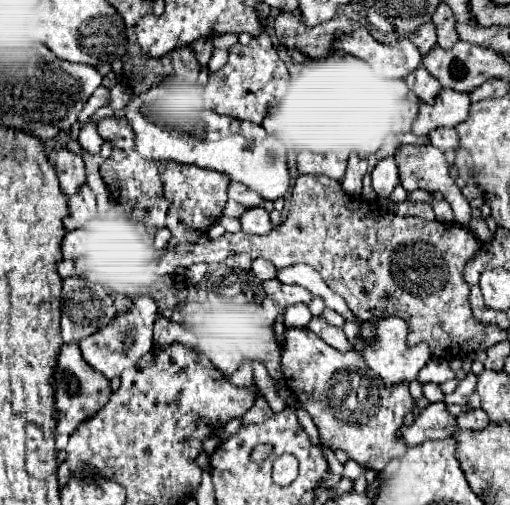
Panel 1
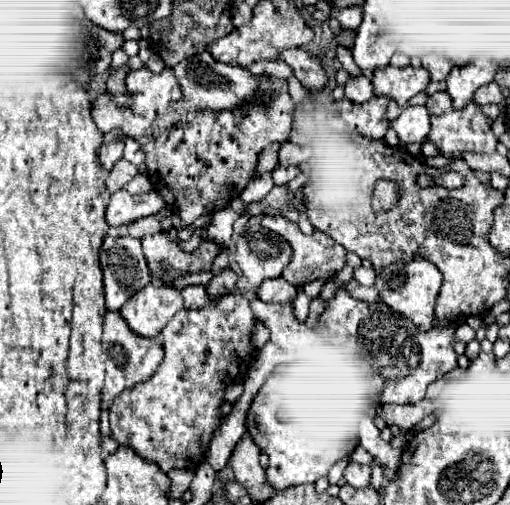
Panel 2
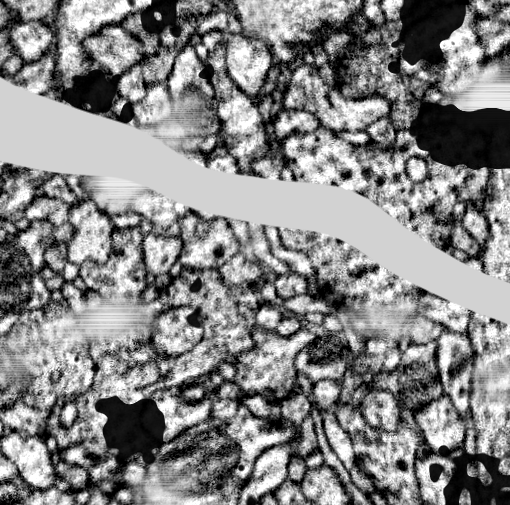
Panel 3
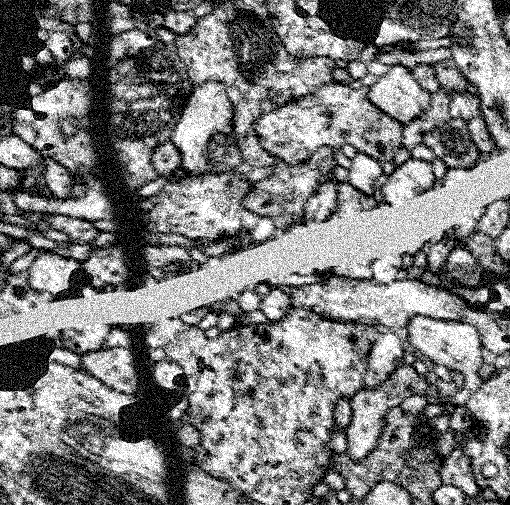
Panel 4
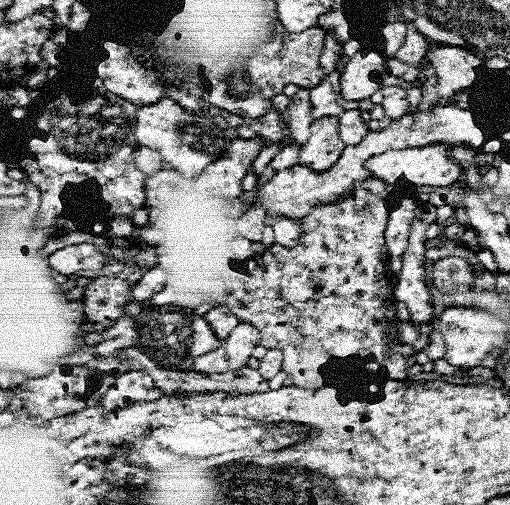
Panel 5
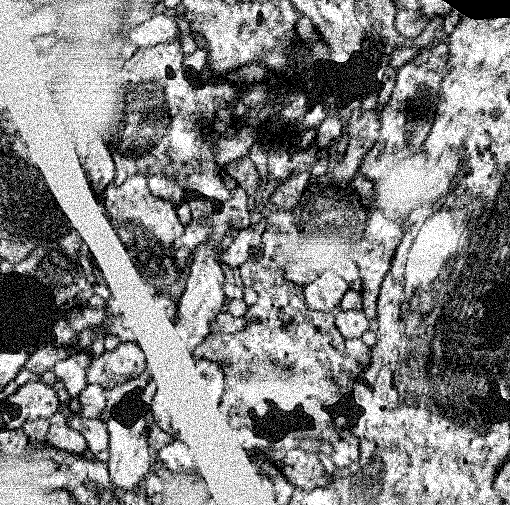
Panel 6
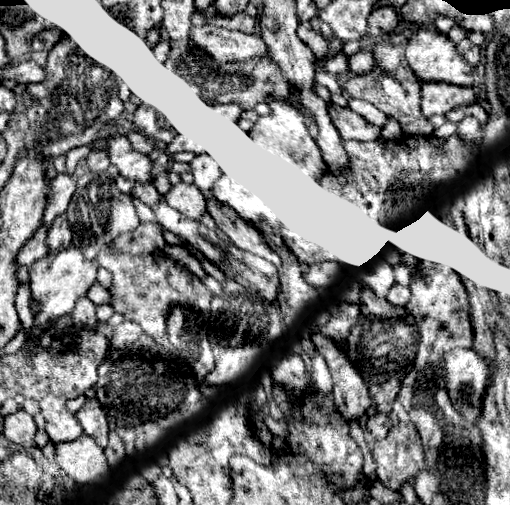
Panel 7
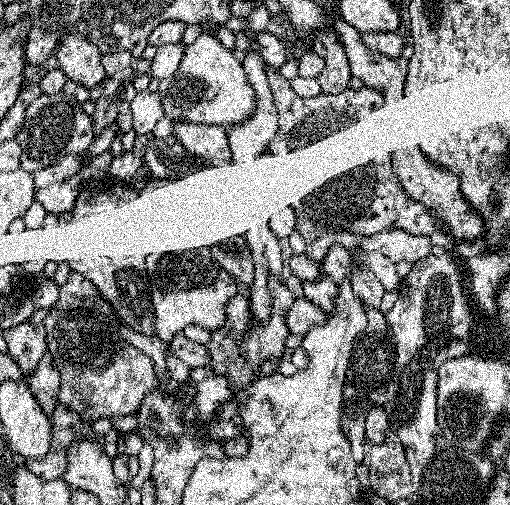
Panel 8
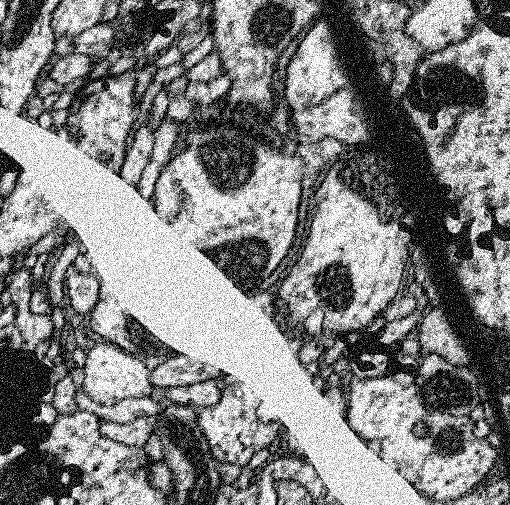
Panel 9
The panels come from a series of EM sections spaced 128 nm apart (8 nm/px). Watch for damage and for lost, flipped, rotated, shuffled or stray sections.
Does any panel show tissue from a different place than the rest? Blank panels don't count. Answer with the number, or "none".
9

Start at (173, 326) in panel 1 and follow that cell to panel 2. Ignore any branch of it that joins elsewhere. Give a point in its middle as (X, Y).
(194, 298)

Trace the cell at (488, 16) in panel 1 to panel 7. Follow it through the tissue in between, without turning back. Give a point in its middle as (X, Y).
(221, 45)

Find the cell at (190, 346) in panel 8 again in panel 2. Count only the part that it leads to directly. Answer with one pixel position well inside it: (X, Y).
(368, 294)

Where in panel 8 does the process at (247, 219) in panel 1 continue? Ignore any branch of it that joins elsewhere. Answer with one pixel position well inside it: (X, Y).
(281, 221)

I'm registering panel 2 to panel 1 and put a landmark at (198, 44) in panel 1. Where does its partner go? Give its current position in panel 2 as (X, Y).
(228, 1)

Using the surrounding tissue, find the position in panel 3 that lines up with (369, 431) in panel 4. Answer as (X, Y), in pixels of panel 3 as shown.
(366, 103)

